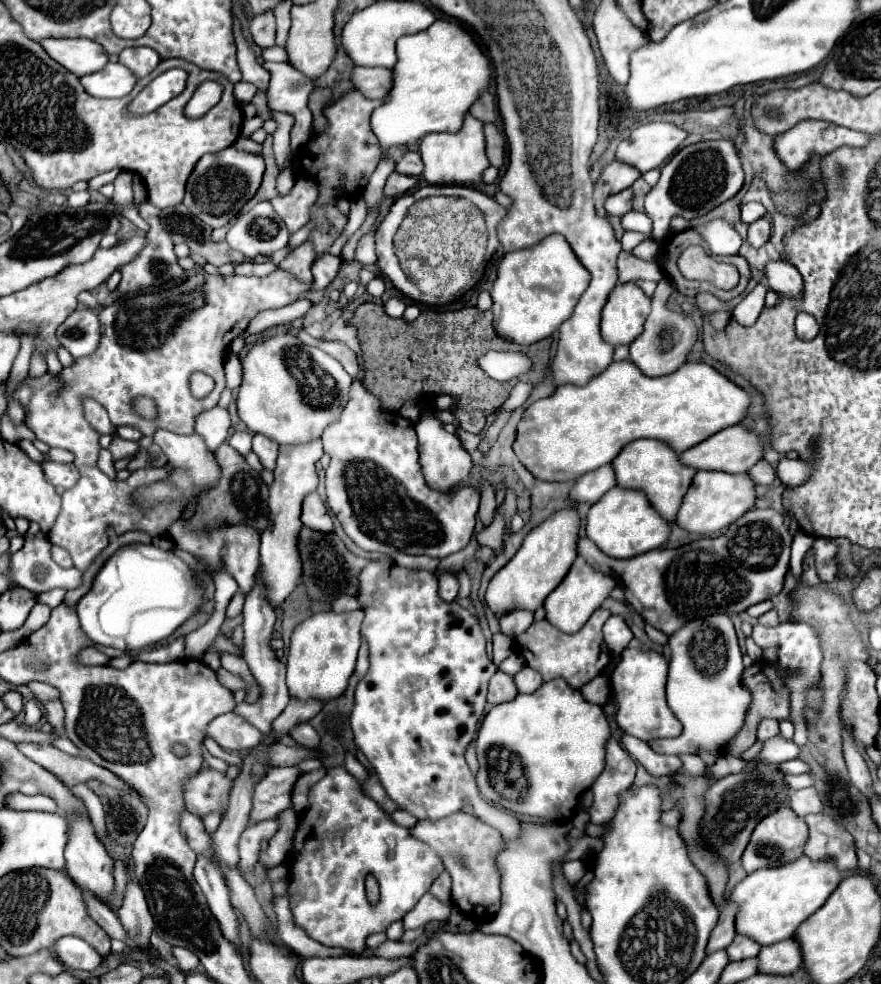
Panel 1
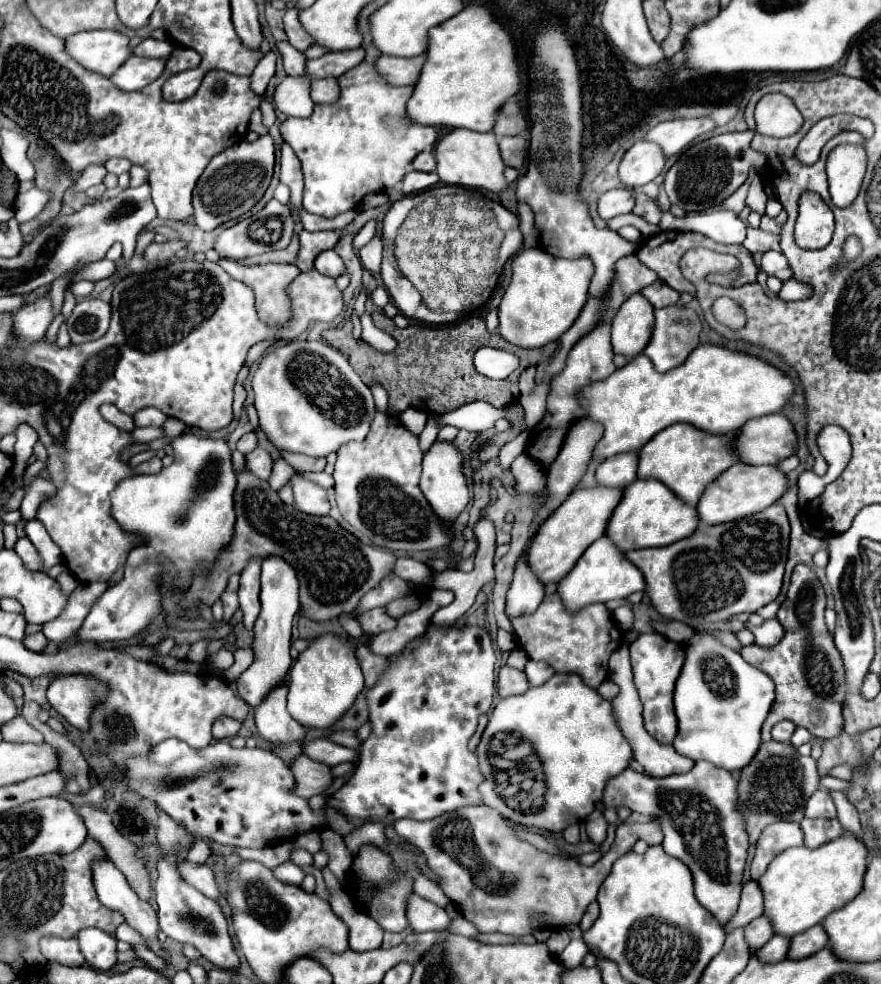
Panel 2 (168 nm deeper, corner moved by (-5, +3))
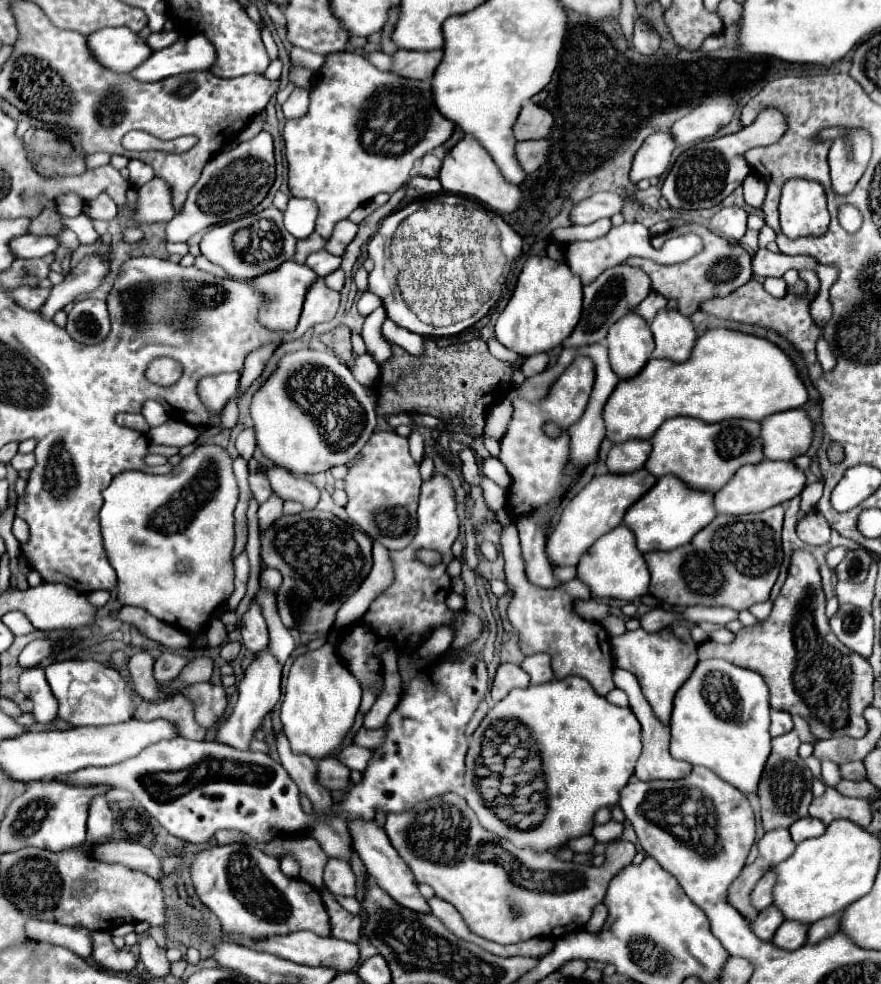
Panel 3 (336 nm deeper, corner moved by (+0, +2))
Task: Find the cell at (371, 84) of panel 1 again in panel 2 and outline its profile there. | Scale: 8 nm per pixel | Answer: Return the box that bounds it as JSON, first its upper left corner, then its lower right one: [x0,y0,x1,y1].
[375,55,425,87]

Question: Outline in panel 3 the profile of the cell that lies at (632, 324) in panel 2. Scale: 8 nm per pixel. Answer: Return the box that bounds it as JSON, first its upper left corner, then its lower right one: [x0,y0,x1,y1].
[606,314,654,380]

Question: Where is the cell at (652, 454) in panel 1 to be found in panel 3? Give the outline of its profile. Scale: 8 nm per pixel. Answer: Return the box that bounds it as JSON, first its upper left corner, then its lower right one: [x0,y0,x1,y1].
[646,416,764,492]

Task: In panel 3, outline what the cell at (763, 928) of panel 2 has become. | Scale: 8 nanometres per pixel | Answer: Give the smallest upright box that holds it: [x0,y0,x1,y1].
[752,906,784,940]

